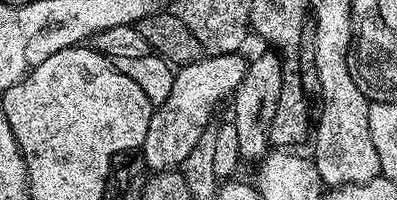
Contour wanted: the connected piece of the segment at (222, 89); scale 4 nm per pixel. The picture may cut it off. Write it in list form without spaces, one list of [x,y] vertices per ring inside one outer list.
[[[231,52],[221,56],[205,55],[203,60],[175,69],[174,87],[166,102],[155,105],[150,118],[150,130],[142,145],[142,155],[149,169],[176,170],[197,145],[202,132],[213,123],[212,115],[220,103],[227,101],[242,82],[248,60],[243,55]]]

